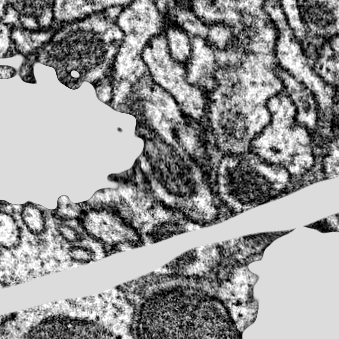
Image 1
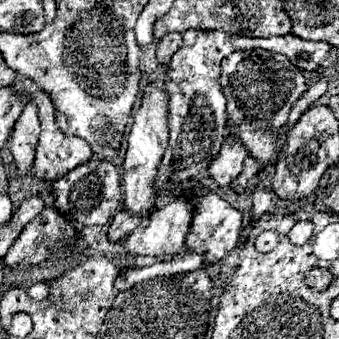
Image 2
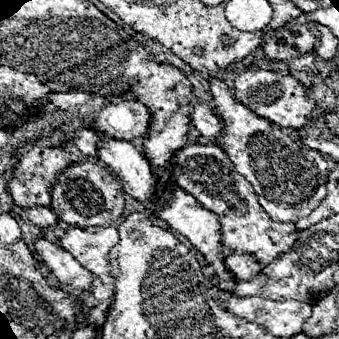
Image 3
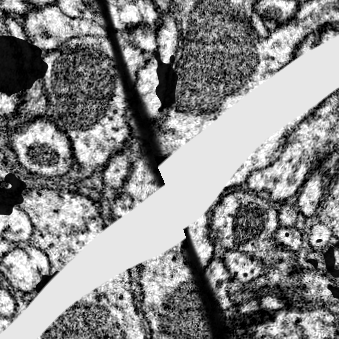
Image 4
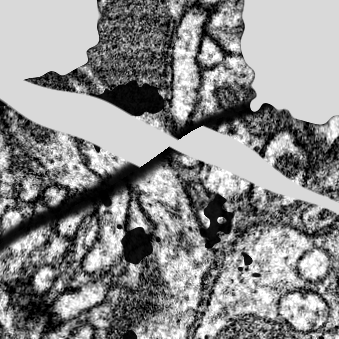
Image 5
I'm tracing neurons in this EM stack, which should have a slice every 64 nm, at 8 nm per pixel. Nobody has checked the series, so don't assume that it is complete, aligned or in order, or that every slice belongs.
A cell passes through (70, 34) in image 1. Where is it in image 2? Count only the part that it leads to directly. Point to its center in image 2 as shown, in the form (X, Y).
(263, 86)

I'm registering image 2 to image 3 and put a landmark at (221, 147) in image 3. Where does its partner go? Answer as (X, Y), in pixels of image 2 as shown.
(224, 153)

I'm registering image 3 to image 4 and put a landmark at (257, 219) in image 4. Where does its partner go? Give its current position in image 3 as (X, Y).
(76, 202)

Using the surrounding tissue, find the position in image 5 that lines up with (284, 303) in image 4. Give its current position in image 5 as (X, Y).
(10, 274)

